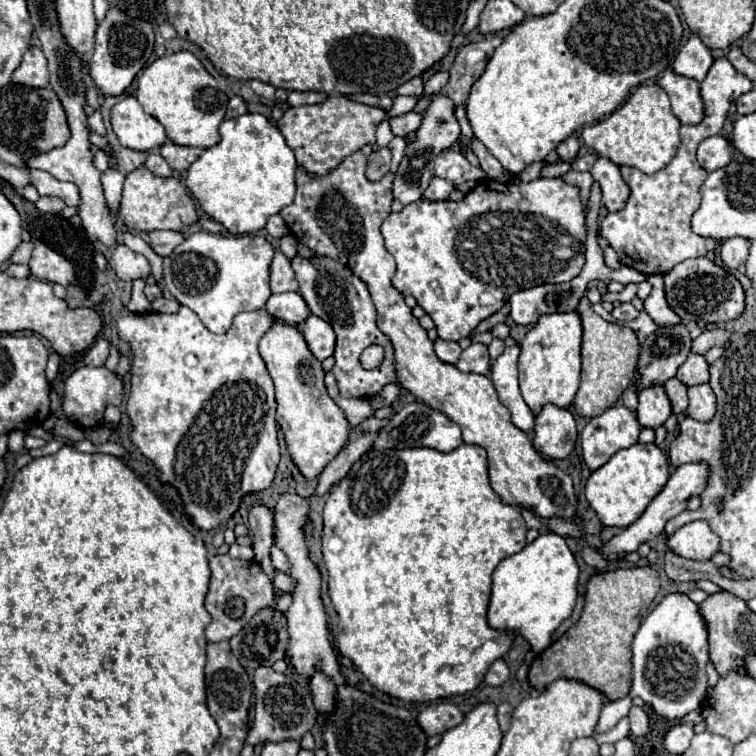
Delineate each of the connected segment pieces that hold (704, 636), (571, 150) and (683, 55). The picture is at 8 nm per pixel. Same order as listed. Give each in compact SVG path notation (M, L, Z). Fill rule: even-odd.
M672 592L644 618L632 642L634 680L630 696L640 696L656 714L680 720L692 710L700 710L708 690L708 630L698 604L684 592Z
M570 136L568 140L564 140L564 142L556 148L556 152L558 152L558 156L560 156L562 160L572 162L572 160L576 158L576 154L578 154L578 140L576 140L576 136Z
M692 34L690 40L684 44L684 48L678 52L678 56L672 64L672 70L680 76L702 82L706 78L712 62L714 62L714 58L712 58L710 48L696 34Z

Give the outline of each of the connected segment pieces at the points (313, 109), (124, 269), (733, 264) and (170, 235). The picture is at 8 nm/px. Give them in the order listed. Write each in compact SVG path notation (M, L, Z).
M328 96L320 104L288 108L284 112L284 116L276 122L276 126L280 128L280 132L286 138L288 146L294 150L298 166L302 166L312 176L324 176L324 172L332 172L332 168L336 168L336 164L340 164L340 160L344 160L344 156L350 156L352 152L360 150L366 144L374 144L376 142L376 136L374 136L376 126L384 118L386 118L386 112L382 108L360 104L360 102L354 102L352 98L346 98L346 96Z
M126 244L116 246L110 258L110 266L120 280L136 280L150 276L150 264L142 254L136 254Z
M740 236L724 240L722 242L722 250L720 250L722 262L728 268L740 268L746 262L746 258L748 258L748 248L750 248L750 242L740 238Z
M156 230L156 232L148 232L148 240L150 246L156 254L160 256L168 256L172 254L172 250L184 240L184 236L180 232L170 232L170 230Z

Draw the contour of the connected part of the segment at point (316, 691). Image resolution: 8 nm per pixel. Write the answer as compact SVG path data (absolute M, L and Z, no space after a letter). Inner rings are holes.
M316 672L308 680L308 686L310 686L310 692L314 696L314 704L316 704L318 712L322 716L330 714L334 710L334 704L336 704L336 686L334 686L334 682L328 676L324 676L322 672Z

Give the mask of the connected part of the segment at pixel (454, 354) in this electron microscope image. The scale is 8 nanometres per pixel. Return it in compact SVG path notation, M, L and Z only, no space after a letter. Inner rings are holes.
M440 338L434 342L434 348L436 348L436 354L440 356L440 360L448 362L448 364L456 364L456 360L460 358L460 352L462 352L458 342L446 342Z

